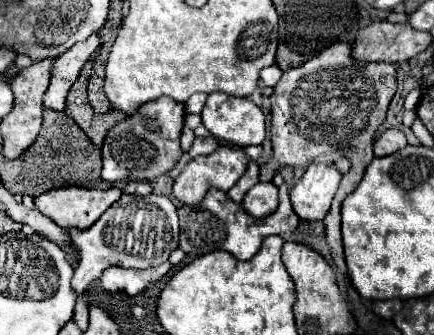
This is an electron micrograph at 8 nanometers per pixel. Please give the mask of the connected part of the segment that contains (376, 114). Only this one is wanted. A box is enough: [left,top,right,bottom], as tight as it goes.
[261,42,397,274]

